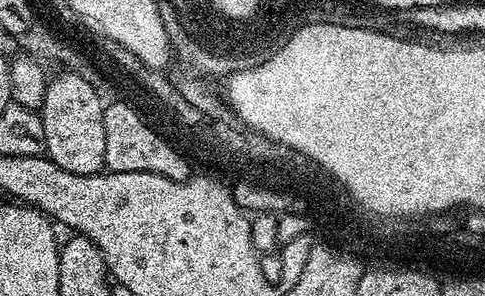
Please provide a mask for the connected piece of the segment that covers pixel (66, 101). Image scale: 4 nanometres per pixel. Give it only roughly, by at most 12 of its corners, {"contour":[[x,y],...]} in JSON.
{"contour":[[78,72],[47,81],[45,157],[105,167],[104,102]]}

